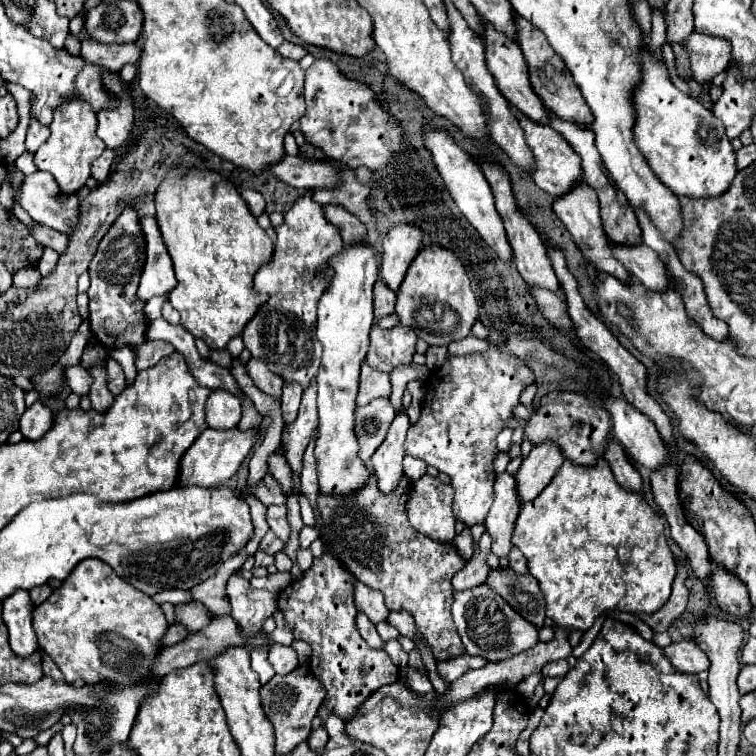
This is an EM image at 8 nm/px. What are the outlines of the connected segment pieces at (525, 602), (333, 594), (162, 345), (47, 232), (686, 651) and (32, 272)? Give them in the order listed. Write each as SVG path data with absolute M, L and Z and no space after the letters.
M497 568L489 572L487 584L527 622L537 628L543 626L545 600L537 580L531 574L517 574L511 568Z
M325 552L321 558L315 558L311 568L303 572L299 580L293 580L283 592L279 592L277 608L285 616L285 628L295 634L297 640L305 640L313 654L309 668L313 676L325 686L327 696L319 708L321 718L333 710L341 718L351 718L353 710L361 704L361 698L367 698L371 690L379 686L393 684L399 680L399 670L383 650L373 650L361 638L355 616L357 608L353 602L355 578L345 570L345 566Z
M127 208L99 242L97 254L93 256L89 264L91 286L87 294L89 294L89 310L91 310L89 324L93 330L93 336L111 350L121 348L125 344L133 346L137 350L135 366L137 370L145 370L155 366L161 358L167 358L175 350L167 342L161 342L161 340L153 342L145 338L145 326L147 326L147 318L143 312L145 304L137 300L141 266L145 264L145 242L141 238L137 218L139 214L133 208Z
M13 204L13 214L29 228L29 232L37 240L37 244L49 246L49 248L53 248L59 254L61 254L61 250L65 250L65 246L67 246L67 234L61 234L61 232L57 232L53 228L47 228L47 226L35 222L33 218L29 218L29 214L21 212L21 206L17 206L17 204Z
M673 642L665 648L665 656L679 672L685 674L699 674L701 670L709 668L709 658L695 642Z
M29 266L29 268L21 268L19 272L13 274L13 284L19 288L29 288L29 286L35 286L39 282L39 278L41 278L39 270Z

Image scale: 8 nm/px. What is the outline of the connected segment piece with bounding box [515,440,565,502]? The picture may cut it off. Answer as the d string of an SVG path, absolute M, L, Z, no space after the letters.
M543 442L541 446L535 446L525 458L515 474L517 478L517 492L521 502L527 502L535 498L557 474L561 464L565 462L561 448L557 442Z

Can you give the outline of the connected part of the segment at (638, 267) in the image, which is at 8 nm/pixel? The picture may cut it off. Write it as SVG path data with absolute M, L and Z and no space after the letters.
M609 242L615 258L649 290L661 292L667 288L669 278L665 274L665 264L661 264L661 260L657 258L657 254L645 246L645 244L637 244L637 246L629 246L629 244L615 244Z

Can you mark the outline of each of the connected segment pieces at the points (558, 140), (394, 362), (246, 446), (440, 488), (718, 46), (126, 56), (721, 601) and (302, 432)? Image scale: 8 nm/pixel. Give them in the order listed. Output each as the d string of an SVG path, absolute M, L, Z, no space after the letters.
M515 110L515 116L521 124L521 128L525 130L525 140L527 146L531 148L533 156L535 156L535 166L531 168L531 178L533 182L543 188L545 192L549 192L551 196L559 196L563 192L567 192L577 180L581 180L581 158L575 154L575 150L565 142L565 138L561 134L557 134L551 126L547 124L539 124L533 122L531 118L527 118L525 114L521 114L519 110Z
M377 324L371 332L371 346L365 362L379 372L391 372L399 364L411 362L415 354L415 332L407 326L395 326L391 330L383 330Z
M207 428L201 432L201 436L193 442L193 446L183 454L181 458L181 474L179 474L179 484L195 484L203 488L211 486L221 486L225 484L241 466L245 460L245 454L255 446L259 436L259 428L249 428L249 430L239 430L239 428L227 428L227 430L215 430Z
M425 474L413 482L413 494L409 494L409 522L415 530L441 542L453 542L455 516L451 512L453 488L441 484L439 478Z
M695 32L685 40L693 78L699 82L711 80L715 74L725 70L731 62L729 40L717 36L705 36Z
M91 38L81 40L81 58L87 64L97 64L119 72L128 63L135 64L141 54L137 44L101 44Z
M723 566L713 570L711 590L723 612L729 612L735 616L745 616L751 610L747 586L737 576L727 574L727 570Z
M311 380L311 386L303 392L303 400L301 400L297 420L293 422L293 426L287 426L287 430L283 434L285 458L291 466L291 470L295 470L297 474L301 472L303 452L305 452L307 444L311 442L313 434L317 432L317 426L319 426L315 398L317 398L317 388L315 388L315 380Z

